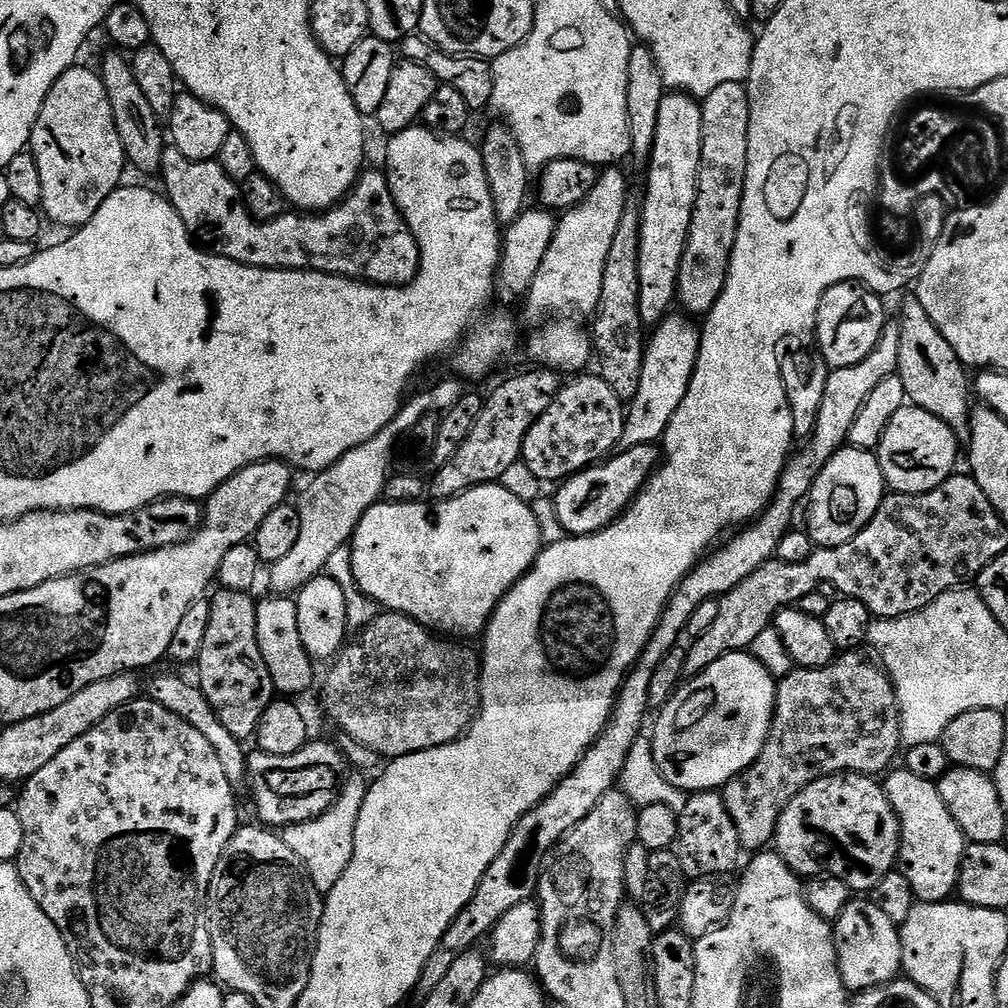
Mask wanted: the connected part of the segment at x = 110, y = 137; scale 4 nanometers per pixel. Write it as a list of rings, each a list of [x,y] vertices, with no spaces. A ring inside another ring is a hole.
[[[80,67],[67,68],[54,82],[46,102],[42,102],[30,141],[42,178],[43,215],[67,230],[81,228],[98,214],[98,206],[121,187],[126,169],[122,138],[114,126],[106,86],[99,71]]]

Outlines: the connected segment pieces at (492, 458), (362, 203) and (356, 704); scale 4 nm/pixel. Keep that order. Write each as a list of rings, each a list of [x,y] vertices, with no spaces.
[[[543,366],[533,369],[533,372],[514,377],[512,388],[496,388],[487,393],[482,414],[478,414],[478,422],[474,422],[474,430],[470,430],[466,442],[458,446],[458,454],[454,454],[454,458],[431,477],[430,492],[433,497],[436,495],[437,501],[461,496],[483,484],[495,484],[509,466],[521,463],[530,426],[546,414],[550,402],[554,402],[562,387],[561,373]]]
[[[168,146],[164,150],[158,176],[159,179],[164,179],[163,195],[167,196],[176,213],[182,218],[193,241],[215,255],[225,256],[234,262],[242,262],[255,268],[325,272],[351,280],[362,280],[366,284],[389,284],[402,288],[418,274],[418,242],[414,234],[410,234],[410,226],[406,226],[394,202],[394,194],[390,194],[387,175],[383,171],[368,171],[361,171],[356,178],[356,185],[348,191],[348,195],[327,212],[301,214],[296,210],[288,210],[282,216],[266,221],[256,220],[249,214],[240,194],[240,185],[232,181],[230,174],[226,174],[226,170],[222,170],[222,166],[215,159],[191,160],[175,146]]]
[[[381,611],[359,633],[356,641],[353,639],[341,651],[340,655],[335,657],[332,669],[328,672],[328,677],[324,680],[324,708],[328,711],[328,716],[353,740],[356,744],[361,744],[364,748],[369,748],[372,752],[377,752],[383,758],[395,758],[414,754],[422,750],[430,750],[438,746],[446,746],[450,742],[460,739],[468,731],[472,724],[472,719],[480,711],[480,656],[472,648],[467,648],[467,643],[457,642],[452,638],[437,638],[429,629],[423,628],[419,622],[409,616],[403,616],[401,612]]]

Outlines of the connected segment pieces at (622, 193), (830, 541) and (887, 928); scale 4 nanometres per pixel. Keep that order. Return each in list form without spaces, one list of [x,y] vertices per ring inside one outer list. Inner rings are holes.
[[[616,166],[605,167],[584,201],[557,219],[554,242],[550,242],[550,250],[546,250],[546,258],[542,258],[526,297],[530,319],[544,322],[549,318],[588,318],[595,313],[598,298],[602,298],[606,257],[630,195],[628,180],[620,170]]]
[[[845,446],[826,462],[808,494],[808,525],[806,531],[813,545],[833,548],[850,542],[874,518],[880,503],[884,501],[886,485],[880,457],[875,451],[867,452]]]
[[[854,898],[834,922],[836,961],[845,988],[859,994],[881,988],[897,979],[902,972],[902,942],[897,924],[890,922],[871,898]]]

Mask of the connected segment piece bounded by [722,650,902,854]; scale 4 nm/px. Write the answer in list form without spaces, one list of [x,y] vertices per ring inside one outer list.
[[[853,650],[837,655],[836,659],[831,660],[831,662],[821,668],[793,667],[792,673],[783,677],[783,679],[777,683],[776,709],[774,710],[774,718],[772,719],[772,729],[766,738],[766,742],[762,746],[762,754],[758,754],[758,758],[746,771],[742,774],[738,774],[730,783],[724,785],[722,789],[722,795],[726,802],[726,810],[730,812],[730,818],[734,820],[734,827],[738,830],[738,842],[745,853],[755,854],[767,849],[769,845],[773,843],[776,835],[776,827],[778,826],[778,818],[782,814],[782,810],[786,810],[786,806],[790,806],[792,799],[795,798],[807,784],[813,784],[815,780],[821,780],[823,776],[834,776],[846,772],[858,772],[862,776],[876,778],[881,774],[887,773],[889,769],[893,767],[892,759],[894,759],[896,755],[896,759],[901,755],[900,707],[898,706],[898,698],[896,697],[896,688],[892,685],[892,679],[888,677],[888,673],[884,671],[879,663],[873,662],[873,664],[871,664],[866,657],[860,655],[864,654]]]

